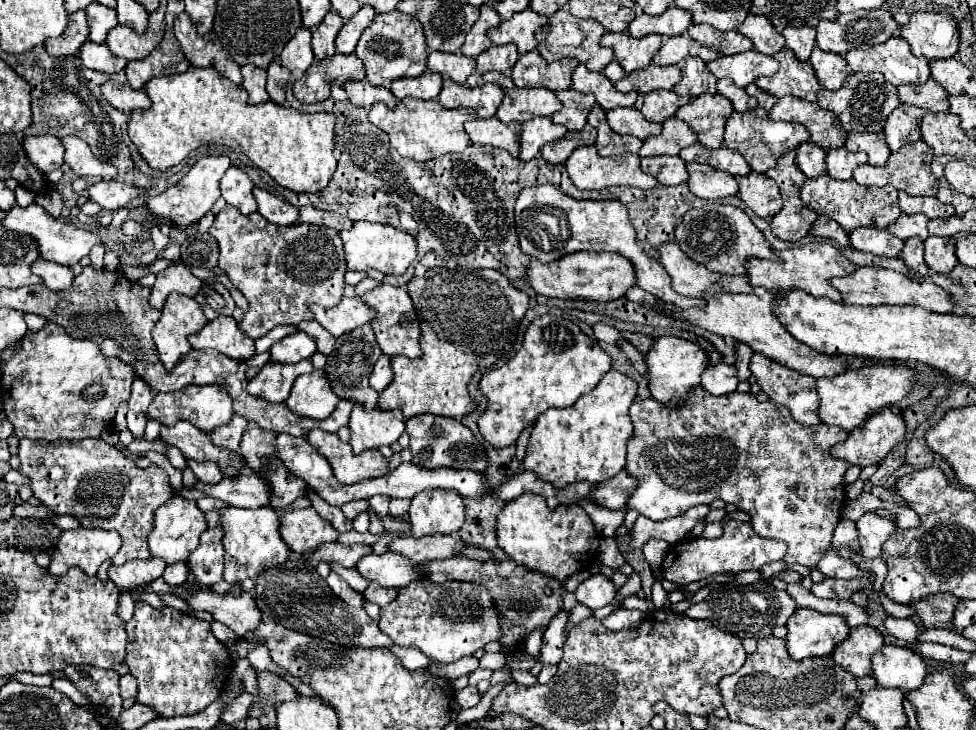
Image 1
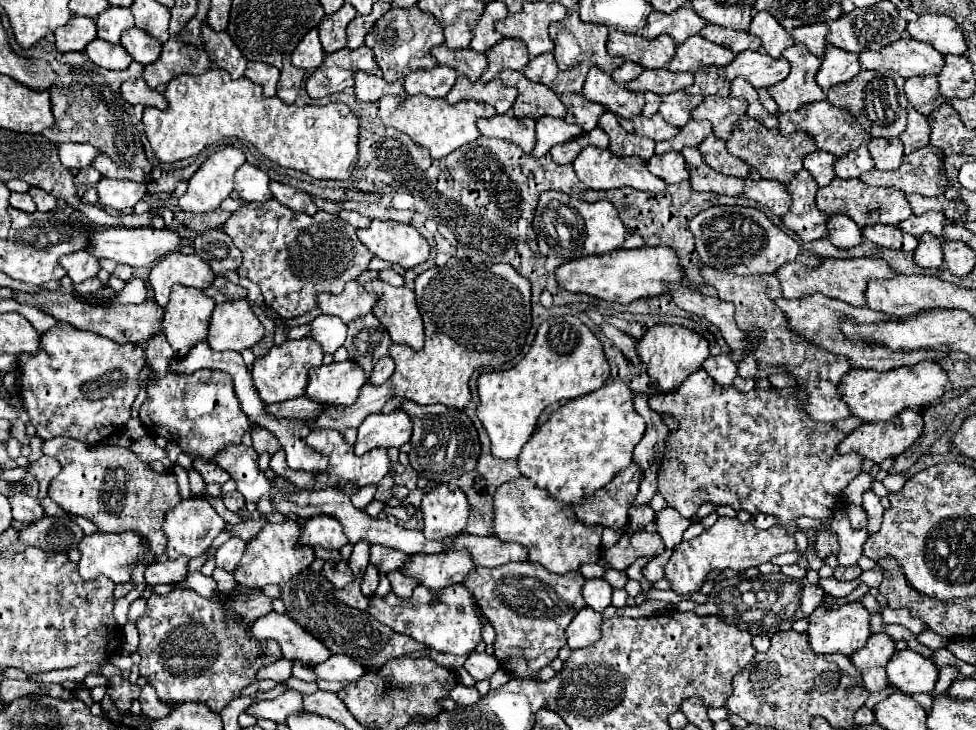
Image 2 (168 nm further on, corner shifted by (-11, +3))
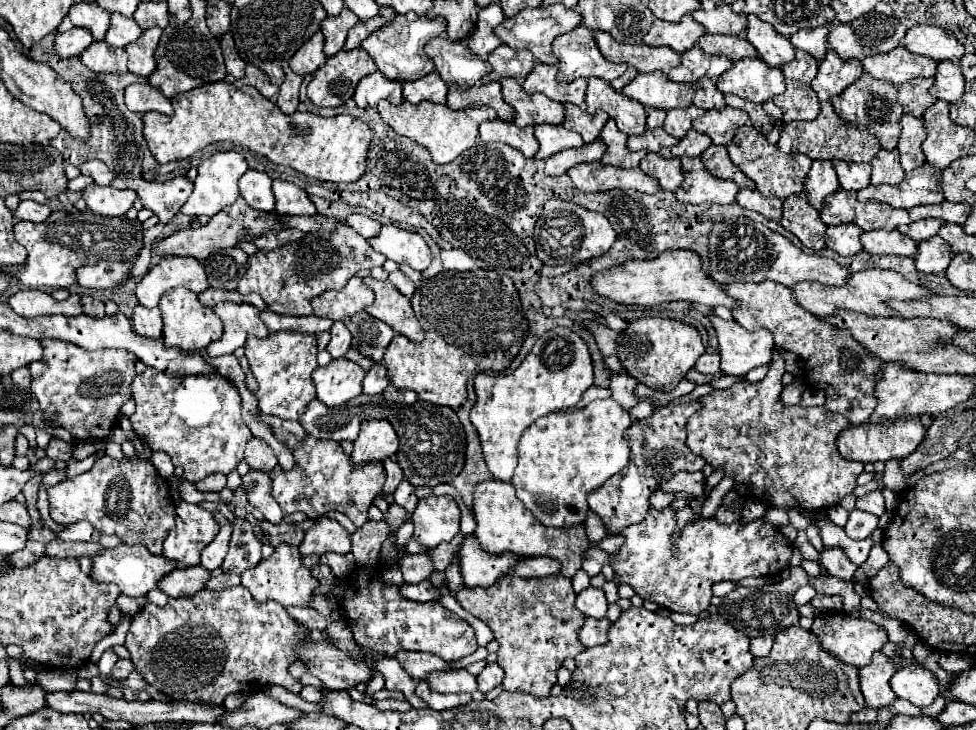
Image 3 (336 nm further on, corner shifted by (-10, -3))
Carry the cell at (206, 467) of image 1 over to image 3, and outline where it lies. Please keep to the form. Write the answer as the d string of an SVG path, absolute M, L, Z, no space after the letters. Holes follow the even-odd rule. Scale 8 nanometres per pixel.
M222 473L208 475L208 477L204 477L204 479L200 479L196 483L196 489L202 491L202 493L206 493L206 491L220 491L224 487L226 487L226 475L222 475Z

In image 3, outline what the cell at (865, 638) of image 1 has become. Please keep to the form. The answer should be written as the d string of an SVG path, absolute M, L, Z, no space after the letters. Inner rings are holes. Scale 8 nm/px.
M876 651L872 663L860 667L860 689L866 699L866 705L872 709L880 709L892 705L896 693L890 689L890 677L896 673L896 665L882 651Z

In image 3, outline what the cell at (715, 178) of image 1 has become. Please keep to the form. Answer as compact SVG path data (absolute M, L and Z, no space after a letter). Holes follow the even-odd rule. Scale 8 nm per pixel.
M682 157L682 173L684 181L676 191L676 197L684 203L700 205L700 203L734 203L740 187L734 181L724 181L712 177L704 167L700 157Z

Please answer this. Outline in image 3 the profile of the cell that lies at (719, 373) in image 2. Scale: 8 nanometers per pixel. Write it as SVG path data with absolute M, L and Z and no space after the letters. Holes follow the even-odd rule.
M714 351L704 353L704 355L698 359L698 363L696 363L694 369L700 371L700 373L704 373L704 375L714 375L714 373L718 373L718 371L720 371L720 355L714 353Z

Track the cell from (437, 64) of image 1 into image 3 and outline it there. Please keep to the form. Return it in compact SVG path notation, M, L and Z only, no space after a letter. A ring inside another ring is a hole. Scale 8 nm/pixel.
M436 37L426 43L424 51L434 61L436 71L448 85L456 83L468 89L490 73L490 63L472 55L460 41Z

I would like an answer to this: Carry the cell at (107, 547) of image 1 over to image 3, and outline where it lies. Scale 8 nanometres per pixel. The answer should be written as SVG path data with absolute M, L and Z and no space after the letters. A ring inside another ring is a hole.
M118 545L114 549L104 549L98 555L94 555L92 559L92 569L90 569L90 577L98 583L114 583L120 587L120 591L128 597L140 597L146 595L150 589L156 587L156 583L170 573L176 567L174 561L162 557L162 555L154 555L150 553L146 547L142 545Z

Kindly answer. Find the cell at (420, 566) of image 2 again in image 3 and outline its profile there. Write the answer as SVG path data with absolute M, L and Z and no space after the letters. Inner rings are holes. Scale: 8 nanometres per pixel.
M476 535L466 537L460 547L460 573L464 587L490 587L502 575L508 575L520 557L512 553L488 553L478 543Z

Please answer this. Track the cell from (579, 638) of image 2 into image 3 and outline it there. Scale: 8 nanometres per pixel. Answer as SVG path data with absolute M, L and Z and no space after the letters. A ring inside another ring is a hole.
M586 617L584 625L578 631L578 639L580 639L580 643L584 647L602 645L602 643L608 641L608 637L606 637L608 627L610 627L610 621L606 617L604 619L590 619L590 617Z

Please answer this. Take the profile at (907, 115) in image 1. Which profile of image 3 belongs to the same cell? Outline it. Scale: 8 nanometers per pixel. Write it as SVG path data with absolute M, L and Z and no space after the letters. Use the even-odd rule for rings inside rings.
M904 113L900 119L902 135L898 141L900 151L900 163L904 171L912 171L916 167L922 167L926 163L922 153L922 143L926 139L926 129L922 123L922 117L914 117L910 113Z

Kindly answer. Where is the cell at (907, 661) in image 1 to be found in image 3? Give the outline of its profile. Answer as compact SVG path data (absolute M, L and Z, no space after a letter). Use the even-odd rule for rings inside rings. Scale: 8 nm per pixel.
M906 663L900 667L890 679L890 685L900 699L906 699L918 707L930 705L940 695L936 675L918 663Z

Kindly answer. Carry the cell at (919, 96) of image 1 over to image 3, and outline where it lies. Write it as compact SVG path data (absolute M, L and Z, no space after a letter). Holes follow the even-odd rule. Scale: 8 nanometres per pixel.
M918 77L914 81L908 81L904 85L898 85L898 101L904 107L904 113L922 117L926 107L932 107L936 103L936 99L930 95L930 85L934 83L934 79L924 79Z

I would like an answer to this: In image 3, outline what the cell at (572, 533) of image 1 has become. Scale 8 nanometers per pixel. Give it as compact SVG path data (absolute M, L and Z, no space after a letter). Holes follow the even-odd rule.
M484 481L478 483L474 489L474 519L478 523L474 535L478 537L480 545L490 551L490 553L514 553L520 557L538 557L538 555L546 555L552 559L560 561L560 573L568 579L572 579L576 575L576 571L582 567L582 559L586 549L590 547L590 541L586 537L586 527L582 523L568 527L568 531L558 531L558 527L542 527L542 523L538 523L538 519L534 519L534 515L530 515L530 511L526 511L526 507L522 507L522 501L516 497L514 485L506 483L506 481Z

